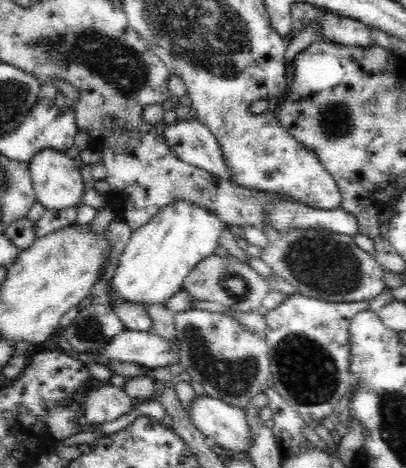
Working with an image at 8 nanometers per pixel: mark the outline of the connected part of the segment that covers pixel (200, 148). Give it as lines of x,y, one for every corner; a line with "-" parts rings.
190,118
176,120
174,124
166,125
163,133
170,152
180,160
229,180
232,171
226,165
217,138
204,124

